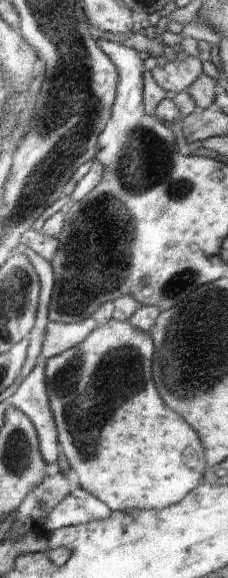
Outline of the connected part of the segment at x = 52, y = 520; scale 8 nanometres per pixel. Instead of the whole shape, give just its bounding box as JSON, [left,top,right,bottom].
[46,489,112,532]

